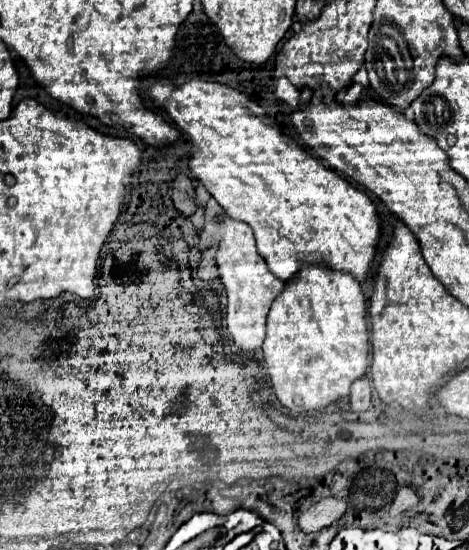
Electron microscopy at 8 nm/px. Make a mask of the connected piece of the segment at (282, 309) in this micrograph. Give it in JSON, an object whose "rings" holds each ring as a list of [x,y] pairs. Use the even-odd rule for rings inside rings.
{"rings":[[[306,264],[284,292],[274,300],[268,314],[268,334],[264,340],[264,360],[272,390],[280,404],[288,410],[314,412],[322,410],[340,398],[350,396],[354,380],[362,378],[368,368],[368,326],[366,326],[366,298],[360,284],[350,274],[330,270],[322,264]]]}

